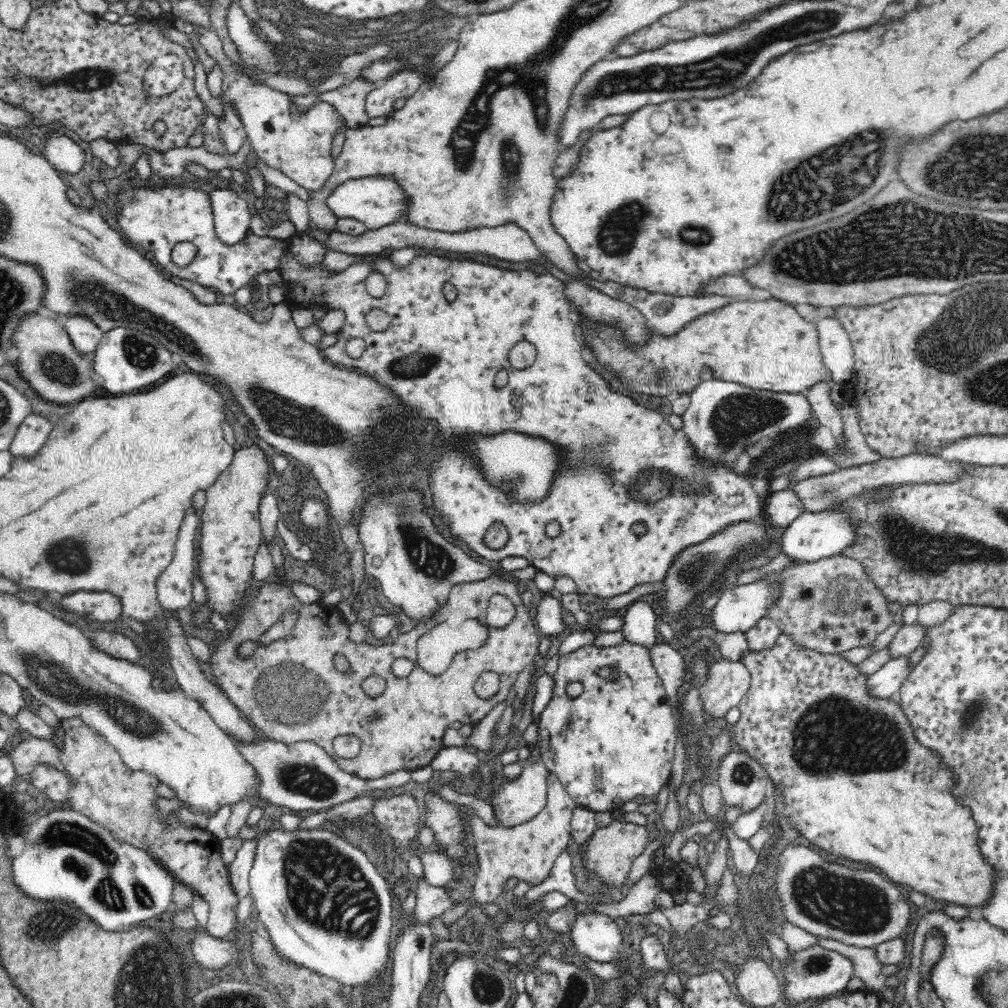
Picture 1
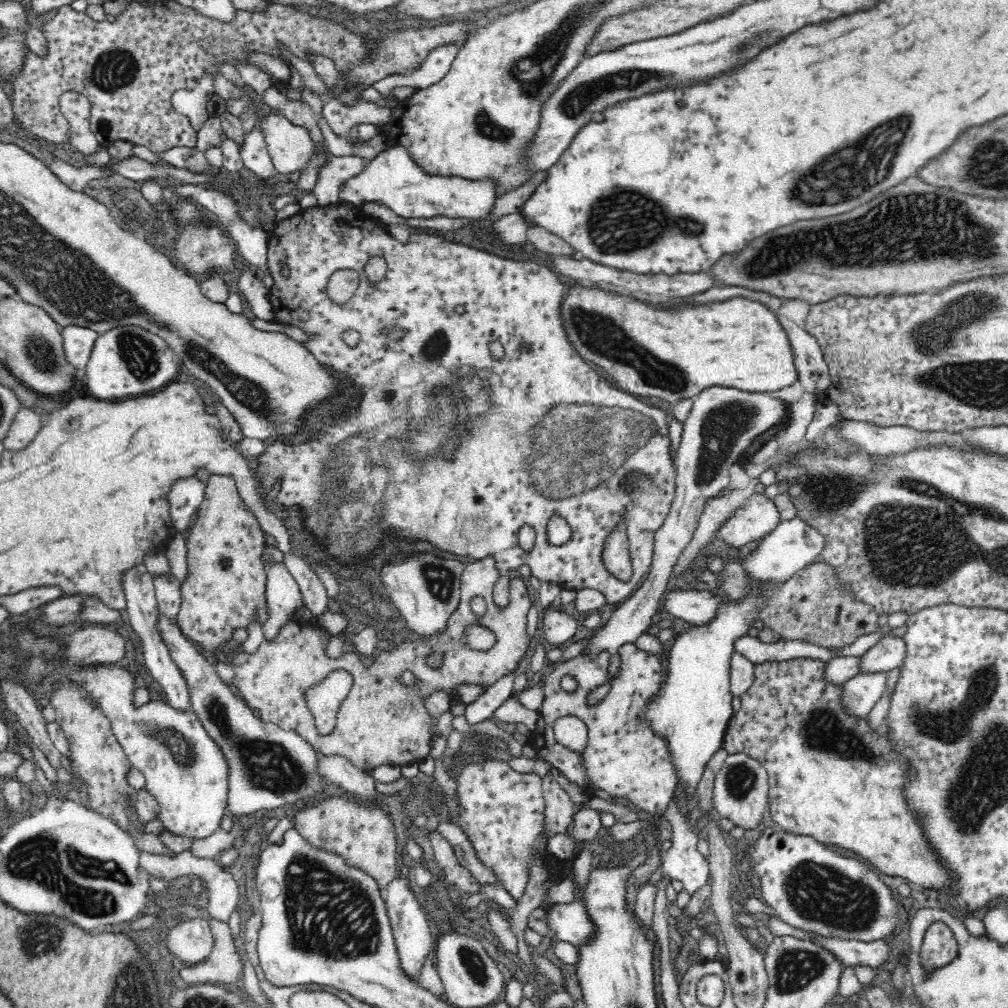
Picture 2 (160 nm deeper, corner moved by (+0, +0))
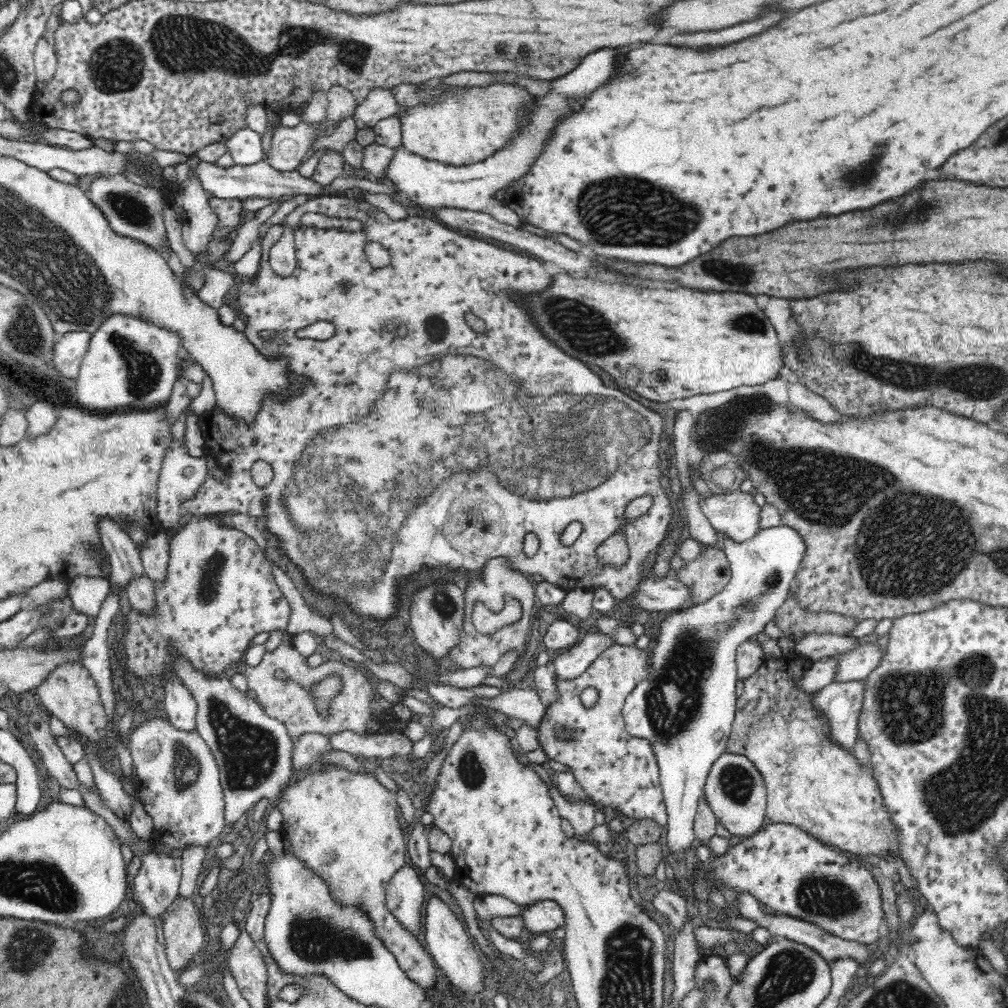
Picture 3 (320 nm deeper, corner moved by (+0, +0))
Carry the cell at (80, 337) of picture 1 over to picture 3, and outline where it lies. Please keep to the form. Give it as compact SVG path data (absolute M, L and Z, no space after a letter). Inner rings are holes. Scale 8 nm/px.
M68 331L62 335L54 346L53 361L58 369L57 376L76 380L91 338L92 333L86 331Z

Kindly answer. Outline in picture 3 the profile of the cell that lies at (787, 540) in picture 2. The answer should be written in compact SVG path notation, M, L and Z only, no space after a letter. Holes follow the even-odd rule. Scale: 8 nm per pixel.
M784 524L763 528L754 538L740 544L723 536L723 543L732 571L730 582L724 591L705 603L697 604L692 610L670 612L659 622L648 680L634 688L622 710L626 731L635 738L646 738L653 743L668 813L666 842L673 860L681 863L695 840L694 819L700 798L705 794L707 776L714 762L725 753L735 721L739 698L736 696L737 648L755 634L764 632L766 624L792 592L802 558L806 556L806 539L793 526Z

